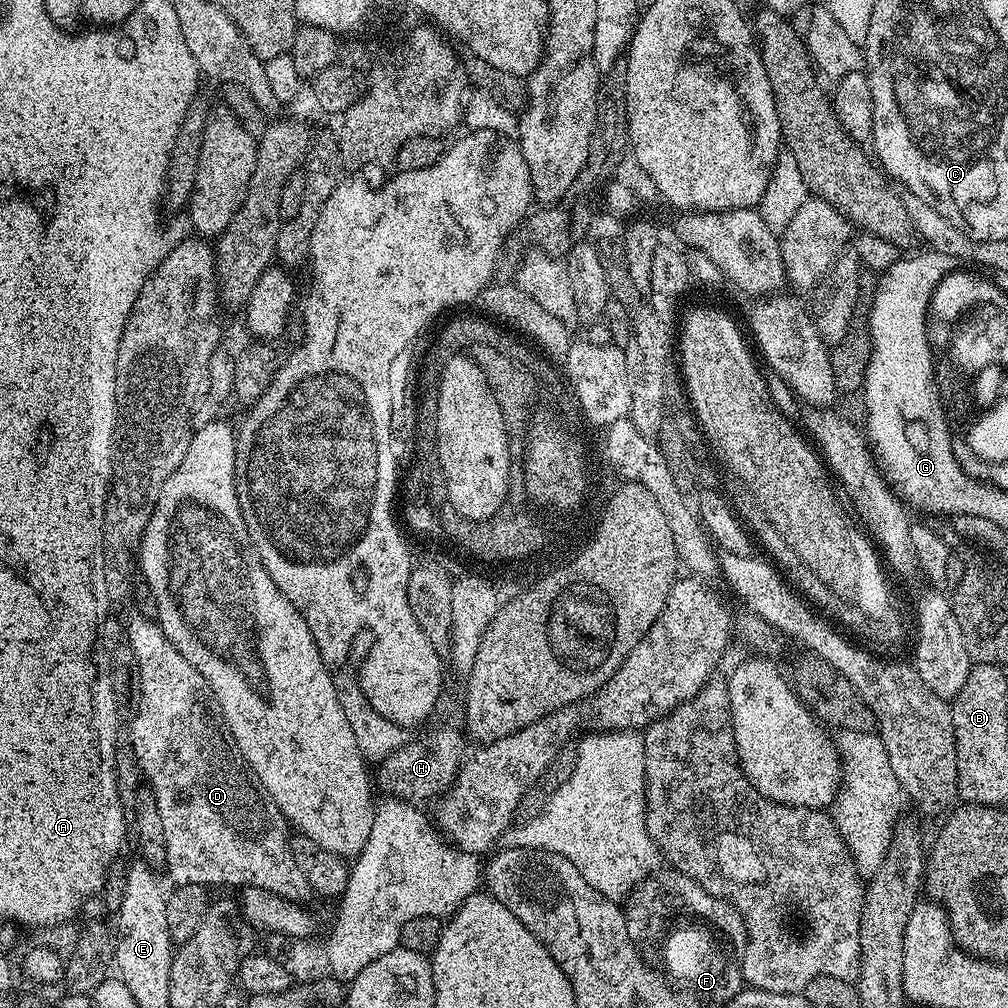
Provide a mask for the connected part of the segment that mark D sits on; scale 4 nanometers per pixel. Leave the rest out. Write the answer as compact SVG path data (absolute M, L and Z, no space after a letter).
M139 614L133 615L131 620L126 624L126 644L127 647L134 650L134 658L138 662L138 674L140 675L140 699L138 707L135 709L136 717L132 720L132 752L136 755L136 764L140 767L140 772L145 776L146 786L154 794L154 802L158 802L158 814L162 817L162 827L166 833L166 872L172 875L171 883L177 884L203 884L213 886L212 884L233 884L236 890L246 888L261 888L270 890L270 894L278 894L284 900L294 900L297 902L307 901L307 896L313 895L313 890L306 882L306 877L302 871L298 870L298 865L294 860L294 854L291 852L292 841L290 839L290 825L288 820L278 810L278 806L268 796L260 781L252 774L252 769L242 762L242 757L236 751L227 731L226 725L220 715L220 709L208 689L206 678L198 674L182 654L166 638L166 634L156 623L155 619Z

